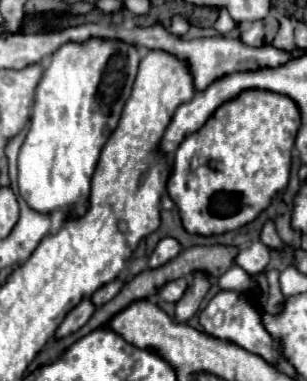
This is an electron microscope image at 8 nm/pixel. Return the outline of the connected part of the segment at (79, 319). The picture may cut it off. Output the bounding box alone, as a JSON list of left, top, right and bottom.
[55,299,95,339]

